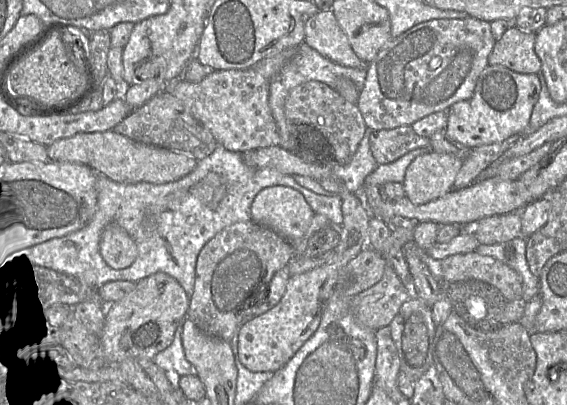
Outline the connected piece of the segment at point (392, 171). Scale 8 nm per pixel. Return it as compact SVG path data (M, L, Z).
M432 147L418 148L416 150L409 151L408 153L391 163L378 164L376 169L365 178L364 186L384 186L388 182L403 183L406 170L410 163L416 157L431 151L433 151Z

